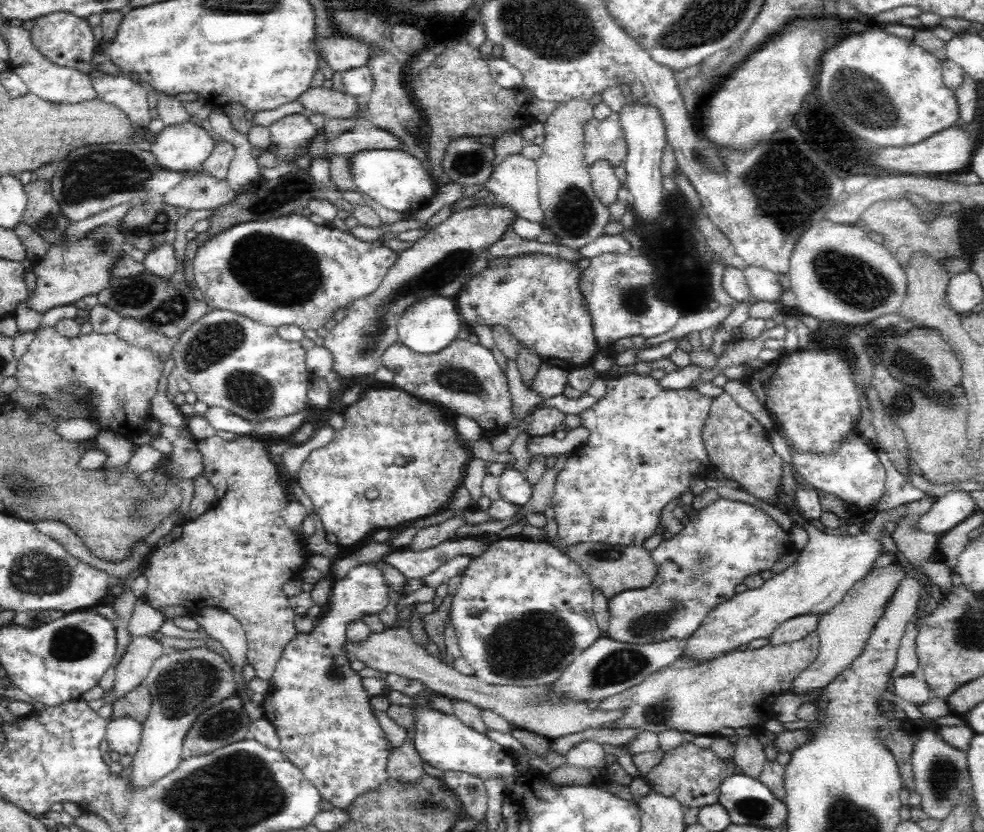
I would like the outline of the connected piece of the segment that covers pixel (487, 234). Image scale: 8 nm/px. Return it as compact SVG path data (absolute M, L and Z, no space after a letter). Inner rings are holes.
M504 204L495 206L475 206L457 210L446 221L441 222L429 232L419 238L412 248L400 253L396 264L384 275L378 288L366 296L353 300L346 306L346 313L342 322L329 330L324 340L324 346L334 356L334 373L342 378L356 376L368 376L375 374L378 366L382 366L382 357L387 349L399 340L397 335L397 324L408 306L422 302L432 296L443 296L444 298L456 297L469 282L471 277L470 268L474 260L480 258L484 250L488 250L492 243L495 243L506 227L516 221L516 215Z

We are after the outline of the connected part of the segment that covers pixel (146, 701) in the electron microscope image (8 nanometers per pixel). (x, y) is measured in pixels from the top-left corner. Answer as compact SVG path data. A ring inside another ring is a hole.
M144 683L138 684L128 694L124 694L122 698L112 702L113 710L111 718L128 715L143 724L151 707L151 699L152 696L147 686Z

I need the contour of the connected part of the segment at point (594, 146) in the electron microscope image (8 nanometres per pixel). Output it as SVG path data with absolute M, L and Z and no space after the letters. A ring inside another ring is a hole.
M611 113L608 118L592 118L584 123L584 161L589 166L598 159L608 159L614 168L624 161L627 155L625 133L618 114Z

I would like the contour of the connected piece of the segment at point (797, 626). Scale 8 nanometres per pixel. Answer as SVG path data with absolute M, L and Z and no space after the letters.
M802 614L802 616L796 616L788 621L784 621L768 637L769 644L788 644L802 640L810 632L818 631L818 624L823 616L823 614Z

